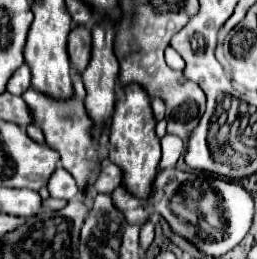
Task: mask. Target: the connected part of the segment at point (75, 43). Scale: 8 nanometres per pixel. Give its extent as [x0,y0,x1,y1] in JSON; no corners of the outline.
[67,26,91,72]

